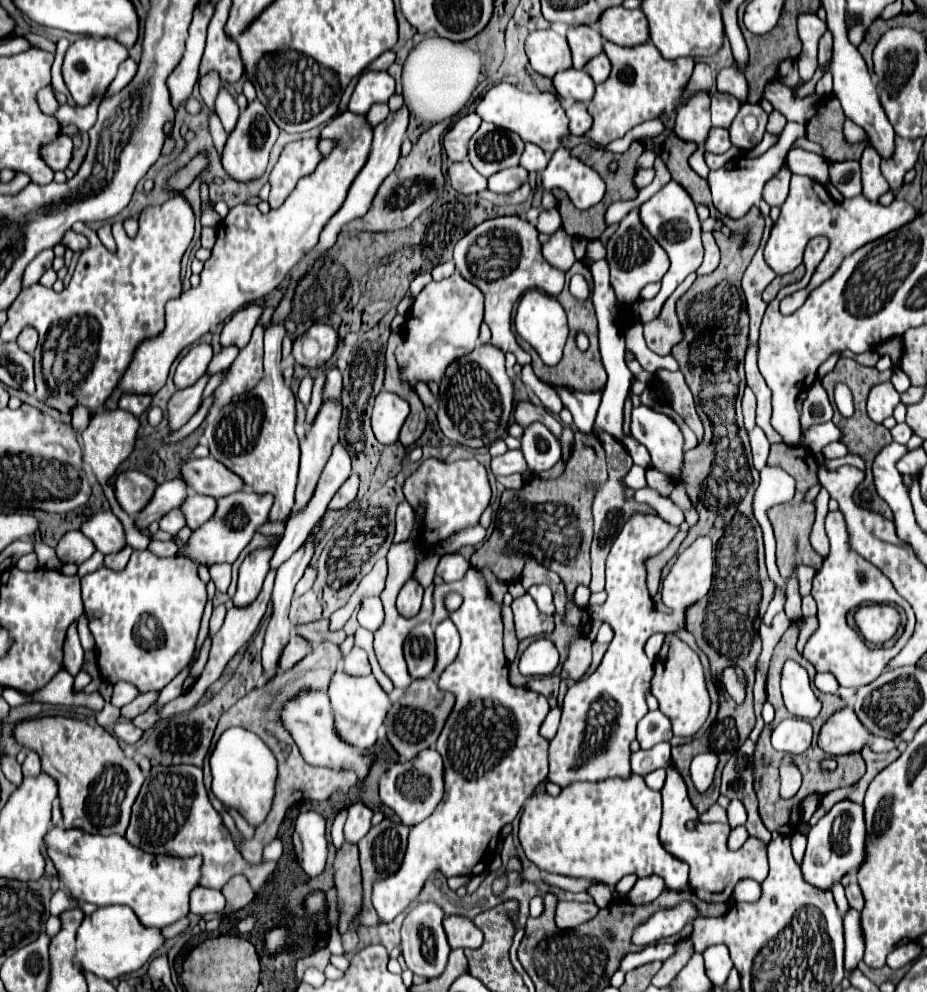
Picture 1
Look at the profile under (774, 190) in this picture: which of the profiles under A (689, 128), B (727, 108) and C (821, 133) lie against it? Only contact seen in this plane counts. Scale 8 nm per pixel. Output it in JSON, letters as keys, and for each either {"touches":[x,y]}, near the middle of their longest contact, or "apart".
{"A":"apart","B":"apart","C":"apart"}

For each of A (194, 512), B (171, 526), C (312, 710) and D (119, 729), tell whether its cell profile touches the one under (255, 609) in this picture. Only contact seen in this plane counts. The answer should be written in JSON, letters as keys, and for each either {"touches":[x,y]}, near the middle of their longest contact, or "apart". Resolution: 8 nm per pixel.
{"A":"apart","B":"apart","C":"apart","D":{"touches":[136,725]}}

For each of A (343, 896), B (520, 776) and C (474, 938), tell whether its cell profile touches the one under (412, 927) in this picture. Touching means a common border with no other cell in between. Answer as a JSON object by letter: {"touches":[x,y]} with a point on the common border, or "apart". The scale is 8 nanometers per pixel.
{"A":"apart","B":{"touches":[409,907]},"C":{"touches":[445,933]}}

